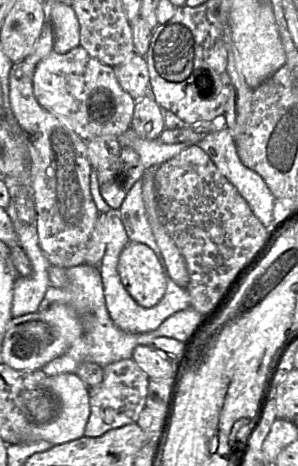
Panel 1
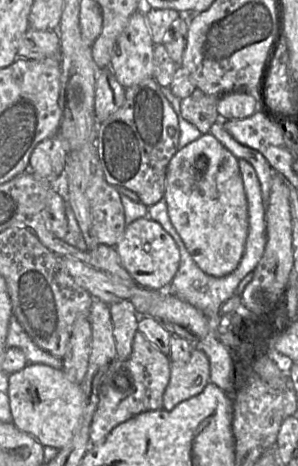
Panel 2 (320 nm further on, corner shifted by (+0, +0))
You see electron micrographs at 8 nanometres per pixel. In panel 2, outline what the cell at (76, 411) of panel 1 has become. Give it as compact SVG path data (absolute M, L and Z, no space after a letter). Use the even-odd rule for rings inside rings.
M27 364L22 370L9 374L8 395L13 424L22 432L35 437L44 447L62 449L73 438L85 408L85 396L81 384L70 380L63 369L45 364Z

